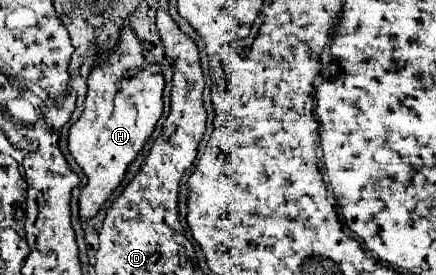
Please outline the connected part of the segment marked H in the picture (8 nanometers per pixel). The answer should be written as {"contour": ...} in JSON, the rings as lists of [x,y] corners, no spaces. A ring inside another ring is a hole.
{"contour":[[[123,27],[121,31],[121,45],[125,47],[125,63],[121,61],[123,55],[117,59],[111,59],[99,67],[95,67],[87,79],[87,95],[84,101],[83,113],[77,123],[69,129],[69,151],[87,175],[87,185],[81,189],[79,197],[79,217],[91,219],[101,205],[107,201],[107,197],[117,189],[117,185],[123,181],[127,167],[135,161],[147,139],[151,137],[157,119],[163,113],[163,87],[165,79],[157,71],[157,67],[147,67],[137,73],[131,79],[123,79],[119,83],[119,91],[115,93],[115,79],[121,79],[123,75],[129,75],[131,69],[141,69],[145,65],[139,39],[135,39],[135,33],[131,27]],[[111,95],[113,99],[113,113],[111,113]]]}

